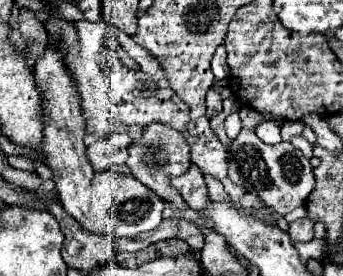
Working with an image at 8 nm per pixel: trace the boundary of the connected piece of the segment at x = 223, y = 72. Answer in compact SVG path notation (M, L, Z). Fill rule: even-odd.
M219 46L215 56L213 56L213 62L211 62L211 70L213 70L213 76L217 80L223 80L229 76L229 66L227 66L227 56L225 56L225 46Z

